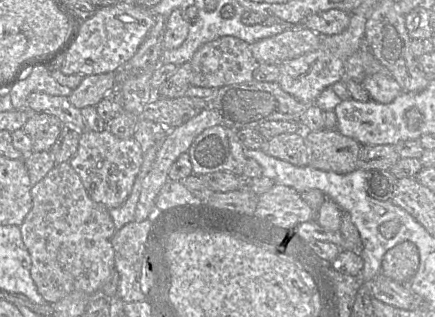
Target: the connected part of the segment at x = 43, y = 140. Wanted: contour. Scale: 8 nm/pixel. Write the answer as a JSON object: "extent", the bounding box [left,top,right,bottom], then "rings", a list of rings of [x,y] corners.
{"extent":[23,112,62,151],"rings":[[[46,112],[31,113],[23,126],[24,132],[31,138],[32,150],[50,151],[62,131],[60,120]]]}

